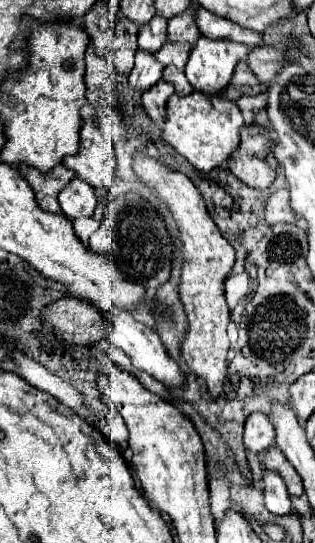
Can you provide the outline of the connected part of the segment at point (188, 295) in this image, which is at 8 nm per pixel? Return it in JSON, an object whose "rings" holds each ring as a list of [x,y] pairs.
{"rings":[[[135,154],[133,168],[139,180],[147,188],[157,192],[159,198],[163,198],[163,202],[169,206],[177,222],[179,238],[183,240],[183,254],[185,254],[181,282],[179,282],[179,296],[189,318],[189,330],[185,334],[181,350],[183,350],[185,362],[195,372],[195,376],[199,376],[207,392],[217,396],[221,394],[223,380],[227,376],[227,350],[229,350],[227,324],[231,322],[229,306],[223,294],[223,282],[235,262],[235,250],[229,244],[229,240],[221,236],[219,228],[207,214],[207,208],[199,190],[193,186],[193,182],[185,174],[173,172],[165,164],[145,154]]]}

